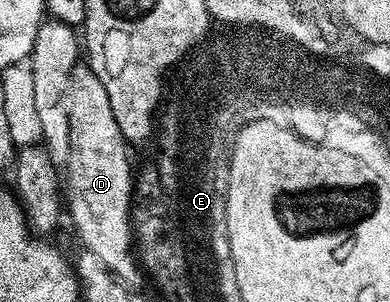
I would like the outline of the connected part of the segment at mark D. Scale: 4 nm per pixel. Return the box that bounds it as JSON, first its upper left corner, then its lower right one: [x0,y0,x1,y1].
[66,66,140,282]

